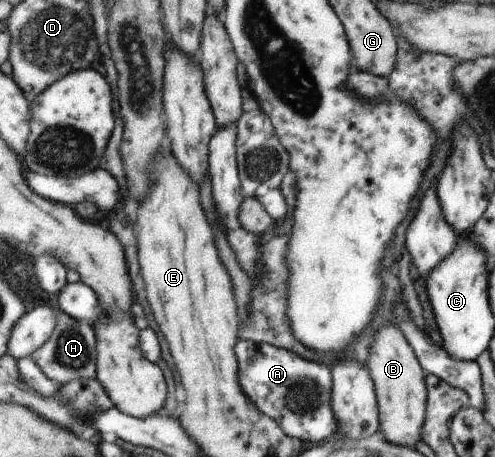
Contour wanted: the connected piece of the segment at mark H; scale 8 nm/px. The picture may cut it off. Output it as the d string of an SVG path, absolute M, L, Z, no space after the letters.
M59 307L57 314L59 314L59 320L54 328L53 336L29 358L33 358L39 368L42 368L51 380L59 384L67 384L73 380L98 378L98 338L93 322L73 318Z

